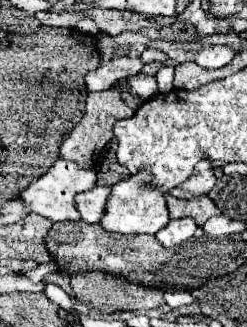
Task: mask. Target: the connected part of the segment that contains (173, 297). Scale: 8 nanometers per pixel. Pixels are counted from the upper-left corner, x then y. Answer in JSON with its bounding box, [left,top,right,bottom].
[165,290,197,308]

